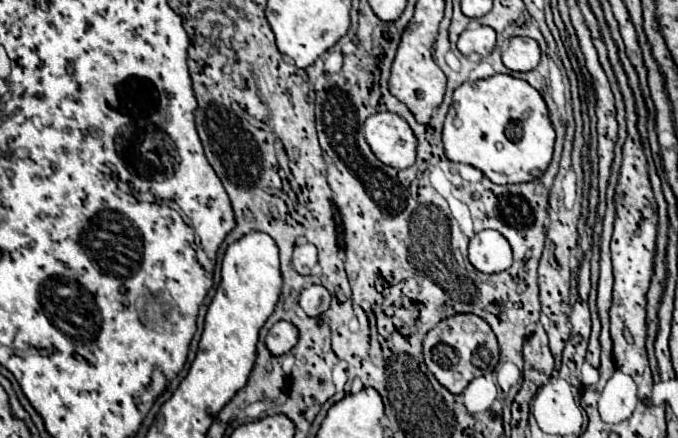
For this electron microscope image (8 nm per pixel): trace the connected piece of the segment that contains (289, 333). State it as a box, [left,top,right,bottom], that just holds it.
[266,322,298,356]

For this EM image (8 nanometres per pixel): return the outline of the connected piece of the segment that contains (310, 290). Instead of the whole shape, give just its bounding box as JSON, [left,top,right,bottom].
[300,286,330,316]

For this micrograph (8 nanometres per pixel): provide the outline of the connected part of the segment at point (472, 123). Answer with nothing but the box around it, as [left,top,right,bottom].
[442,74,554,184]

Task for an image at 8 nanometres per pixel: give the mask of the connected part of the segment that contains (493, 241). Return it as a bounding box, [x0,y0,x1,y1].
[468,230,512,274]

